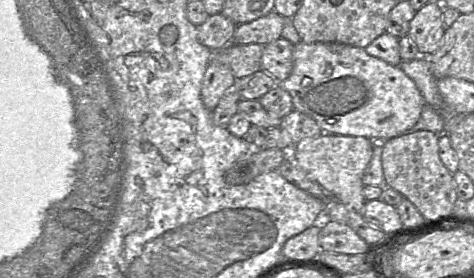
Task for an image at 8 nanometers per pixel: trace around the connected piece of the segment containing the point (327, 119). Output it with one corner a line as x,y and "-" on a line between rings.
339,43
294,45
292,72
277,85
290,94
294,110
313,118
323,133
362,136
373,142
406,134
426,104
416,84
399,66
370,56
364,48

